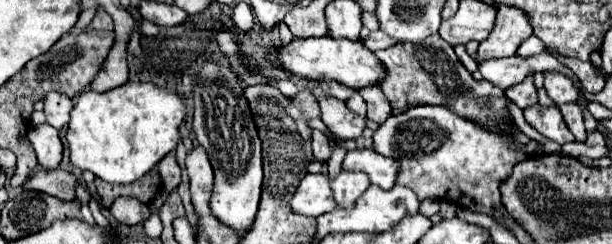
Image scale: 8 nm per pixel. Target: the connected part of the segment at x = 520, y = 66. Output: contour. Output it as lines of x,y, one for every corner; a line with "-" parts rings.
542,51
542,53
538,53
538,55
534,55
534,57
528,57
528,59
522,59
522,57
508,57
508,59
490,59
490,61
482,61
478,69
480,69
480,73
484,75
484,79
486,79
488,83
492,83
494,87
500,87
502,91
506,91
508,87
514,87
514,85
518,85
518,83
522,83
522,81
526,79
526,75
534,75
534,73
538,73
538,71
560,71
560,73
564,73
564,75
568,75
568,77
574,83
574,86
578,89
580,93
580,97
578,98
577,103
578,105
580,105
580,107
582,107
583,112
587,111
586,109
587,99
582,93
582,91
580,91
580,89
577,87
577,83
579,82
578,77
574,77
574,75
572,75
572,73
570,73
570,71
568,71
568,69
566,69
564,65
560,65
560,63
556,61
556,57
552,57
552,55
548,53
548,51

